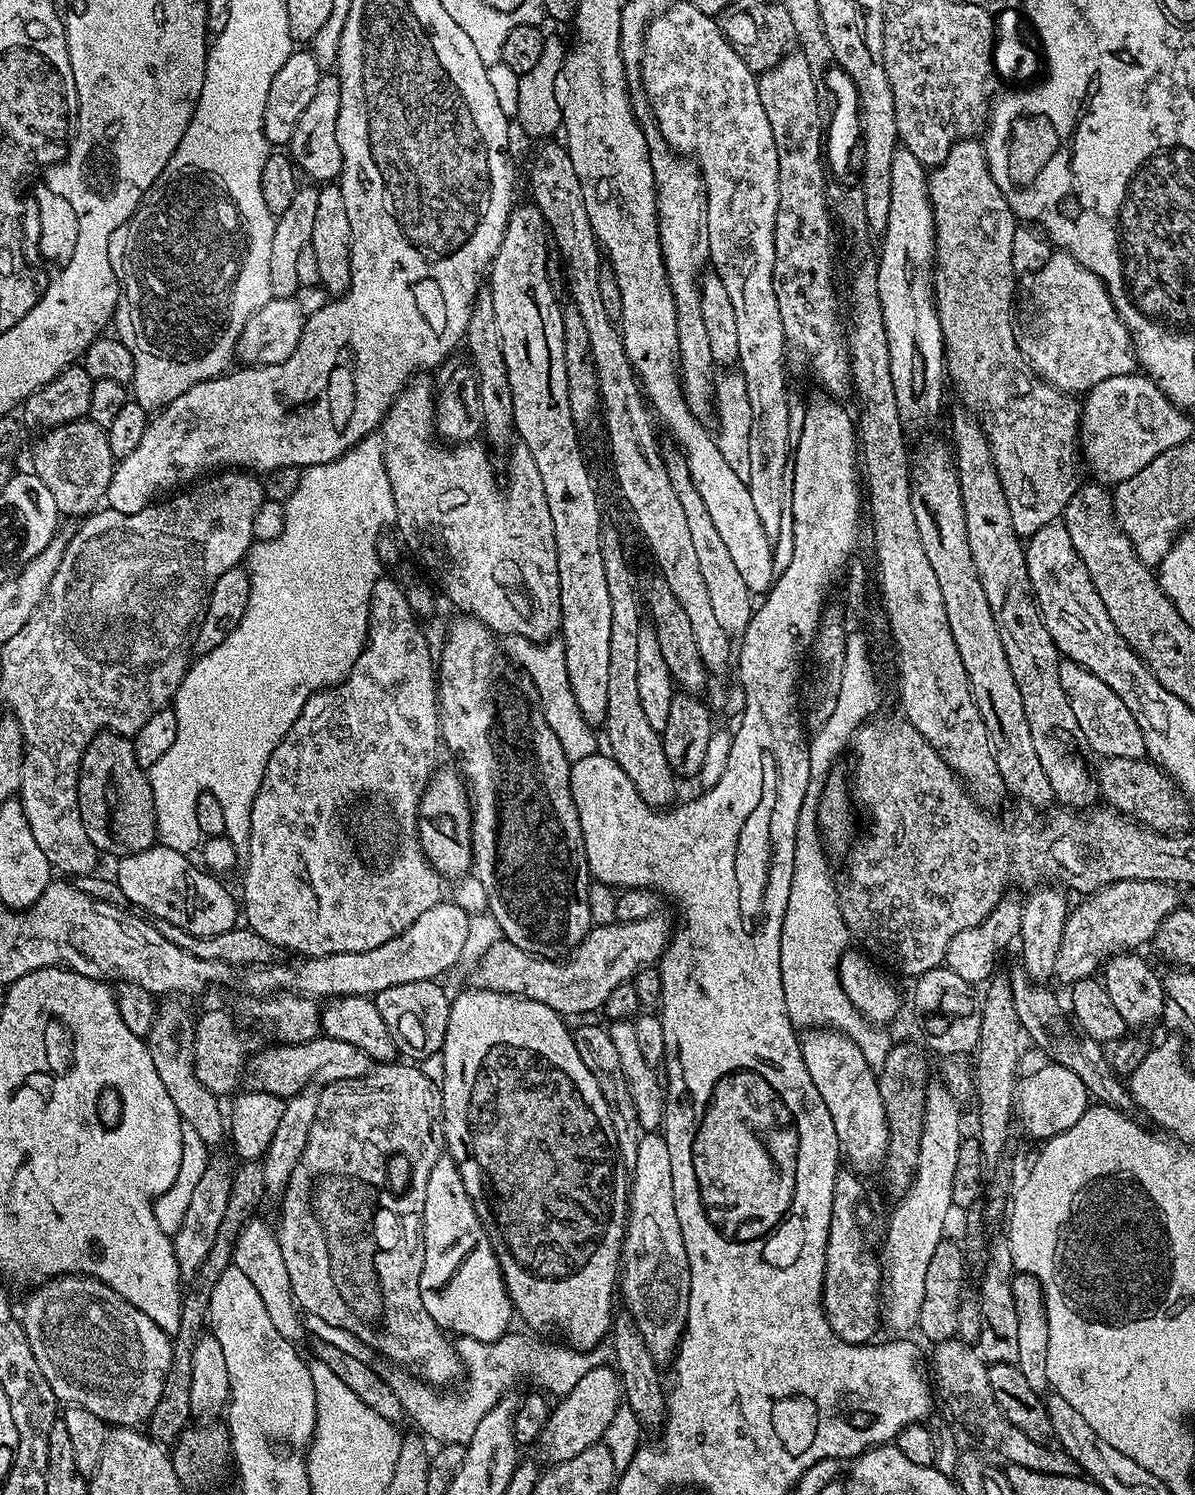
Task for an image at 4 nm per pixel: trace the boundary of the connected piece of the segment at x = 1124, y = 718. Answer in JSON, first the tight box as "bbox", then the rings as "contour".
{"bbox":[1060,658,1145,759],"contour":[[[1067,658],[1060,661],[1060,681],[1062,690],[1066,690],[1066,698],[1070,698],[1070,706],[1078,717],[1078,726],[1086,738],[1089,749],[1097,757],[1141,759],[1145,755],[1142,730],[1138,730],[1138,722],[1134,722],[1134,714],[1126,710],[1126,702],[1082,665],[1075,664]]]}

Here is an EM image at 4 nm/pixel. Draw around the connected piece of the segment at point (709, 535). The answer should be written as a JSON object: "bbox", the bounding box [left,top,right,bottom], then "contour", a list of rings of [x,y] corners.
{"bbox":[662,447,754,638],"contour":[[[665,447],[662,452],[666,474],[670,474],[670,486],[674,486],[674,494],[678,494],[678,503],[686,513],[686,523],[690,529],[692,545],[694,545],[694,551],[698,557],[702,578],[706,582],[706,591],[710,593],[710,603],[722,630],[726,630],[728,636],[739,638],[744,635],[752,617],[754,593],[746,586],[746,582],[742,582],[742,574],[738,574],[734,561],[730,559],[729,550],[722,543],[718,529],[714,526],[713,519],[710,518],[710,510],[706,510],[706,502],[702,502],[702,494],[698,494],[698,490],[690,478],[690,470],[683,452],[679,447],[671,447]]]}

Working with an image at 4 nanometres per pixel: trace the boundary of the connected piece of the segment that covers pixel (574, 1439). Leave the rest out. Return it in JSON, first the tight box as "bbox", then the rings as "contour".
{"bbox":[538,1366,622,1462],"contour":[[[607,1366],[584,1373],[558,1402],[560,1405],[549,1411],[548,1421],[538,1439],[539,1446],[556,1462],[574,1458],[574,1454],[582,1454],[582,1450],[603,1441],[605,1430],[622,1407],[622,1389],[616,1368]]]}

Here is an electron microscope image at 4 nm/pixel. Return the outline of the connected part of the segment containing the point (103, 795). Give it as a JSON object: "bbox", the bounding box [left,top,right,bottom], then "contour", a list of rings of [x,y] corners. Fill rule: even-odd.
{"bbox":[78,730,156,854],"contour":[[[105,730],[99,732],[88,743],[80,759],[78,810],[82,814],[82,826],[86,830],[86,838],[90,838],[93,849],[100,854],[103,854],[105,850],[112,850],[104,842],[114,842],[114,838],[120,838],[120,830],[114,828],[114,818],[116,816],[156,816],[154,790],[150,790],[147,771],[140,768],[138,758],[134,758],[134,746],[129,737]]]}

